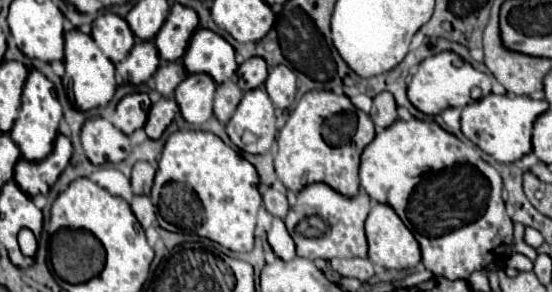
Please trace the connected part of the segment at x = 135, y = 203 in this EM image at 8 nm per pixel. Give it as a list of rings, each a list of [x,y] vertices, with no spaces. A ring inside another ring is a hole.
[[[146,195],[134,197],[132,203],[130,203],[130,207],[132,207],[132,213],[136,215],[136,219],[140,221],[140,225],[144,229],[148,229],[156,221],[156,213],[154,213],[154,205],[152,205],[150,197],[146,197]]]

